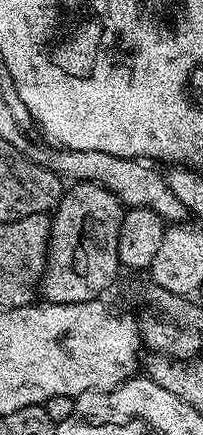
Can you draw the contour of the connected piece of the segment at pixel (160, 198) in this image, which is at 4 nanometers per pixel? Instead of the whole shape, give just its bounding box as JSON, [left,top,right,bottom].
[43,149,187,224]

